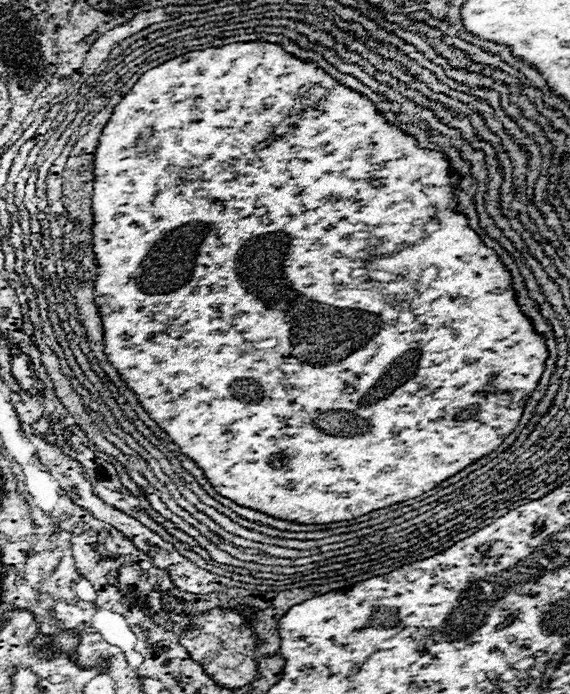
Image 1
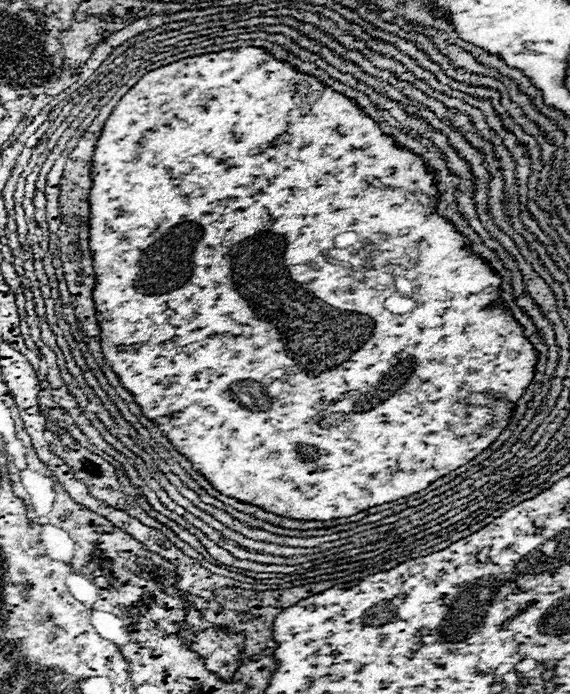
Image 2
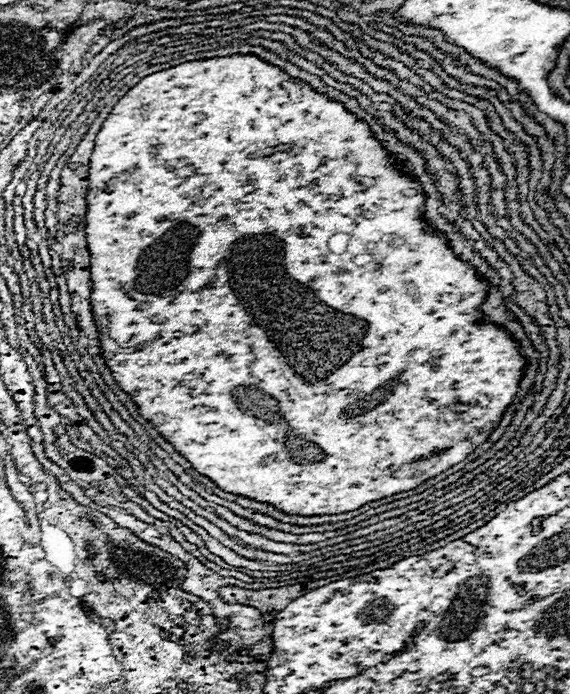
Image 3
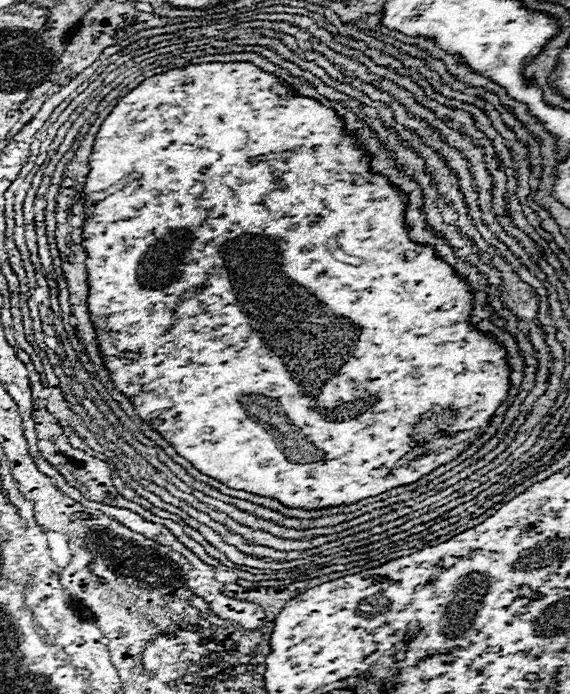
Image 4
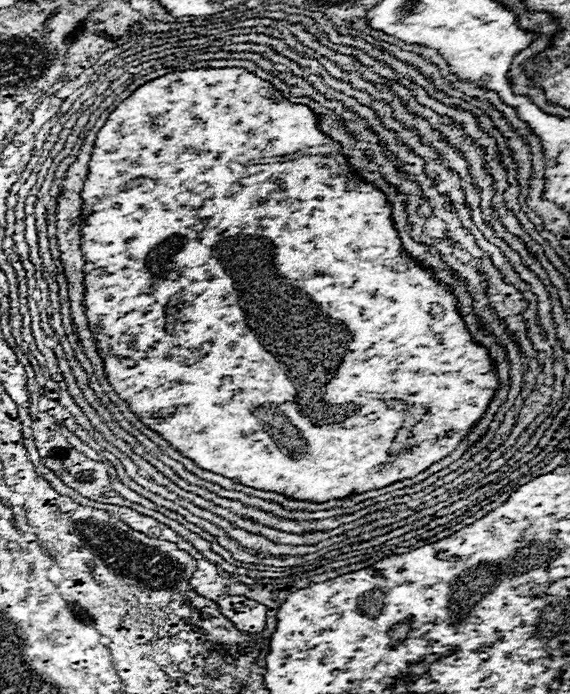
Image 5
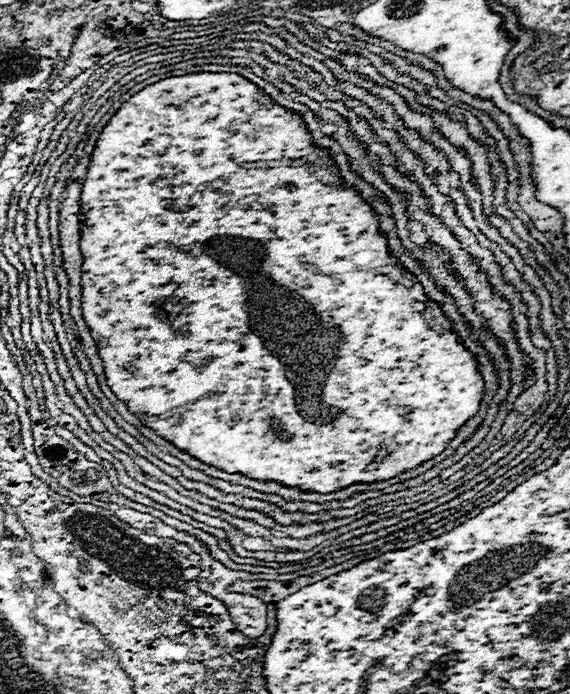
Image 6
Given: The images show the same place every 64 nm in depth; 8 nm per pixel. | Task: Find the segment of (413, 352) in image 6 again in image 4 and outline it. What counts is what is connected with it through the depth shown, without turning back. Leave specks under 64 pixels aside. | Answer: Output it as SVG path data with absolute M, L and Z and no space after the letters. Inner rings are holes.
M250 62L192 64L192 66L186 66L186 68L174 68L174 70L168 70L164 74L158 74L158 76L152 76L152 78L144 80L130 94L126 94L114 106L110 116L104 120L104 124L102 124L102 128L100 128L96 140L94 140L94 152L90 156L90 172L86 176L86 186L84 186L86 222L84 222L82 246L84 246L86 256L88 256L86 258L86 270L88 270L88 288L90 288L86 302L88 302L90 320L92 320L94 330L96 330L96 340L98 340L98 346L100 346L100 354L104 358L106 370L110 372L112 384L116 386L116 390L126 394L126 398L132 402L132 406L138 412L138 416L146 424L150 424L152 430L160 432L160 436L164 440L168 440L182 458L192 462L192 466L196 470L220 480L222 484L226 484L230 488L246 490L246 492L260 494L260 496L270 496L270 498L280 500L284 506L292 506L292 508L314 510L314 508L328 508L328 506L340 506L340 504L354 504L354 502L358 502L362 498L376 496L376 494L386 492L390 488L412 484L418 478L422 478L424 474L432 472L434 468L450 462L476 436L480 436L484 432L490 416L496 412L500 402L506 398L506 394L508 394L508 366L506 366L506 360L504 360L506 352L490 336L484 336L482 332L478 332L470 324L472 294L468 292L468 284L460 282L460 278L456 278L452 274L452 268L446 262L442 262L442 260L438 260L434 256L432 248L420 248L418 244L410 242L408 230L404 228L404 202L406 202L406 196L402 196L384 176L372 174L368 170L368 158L362 156L362 150L358 146L354 146L352 138L344 136L342 122L336 118L336 114L332 110L320 106L316 100L302 98L302 96L292 96L288 86L284 86L278 78L262 72L260 68L256 68ZM296 130L298 130L298 134L302 134L302 138L296 138L302 144L288 158L266 160L266 162L240 162L240 158L242 160L246 160L246 158L250 160L250 158L264 156L264 154L288 152L288 150L284 150L284 146L288 146L288 142L284 140L282 134L296 134ZM332 236L338 238L338 246L340 246L340 250L344 254L354 256L354 258L362 258L360 264L344 264L344 262L334 260L332 252L326 248L326 240L332 238Z

